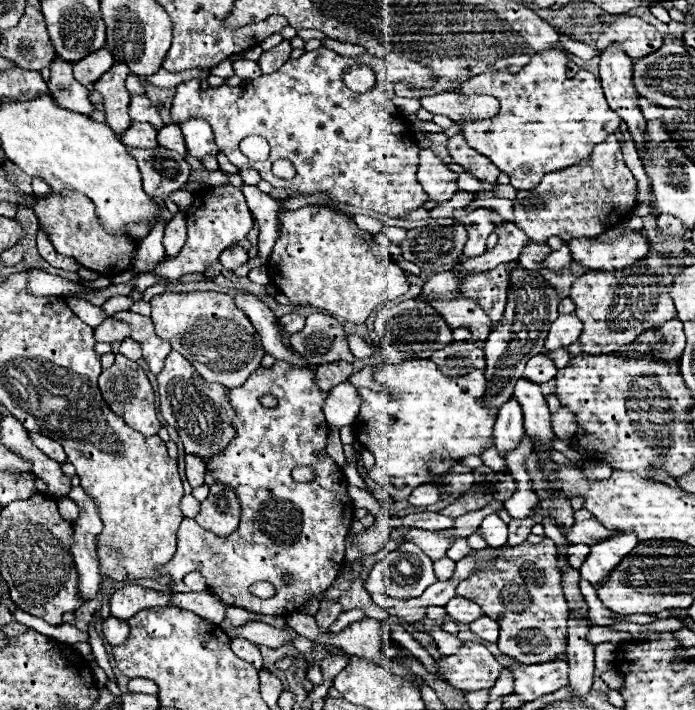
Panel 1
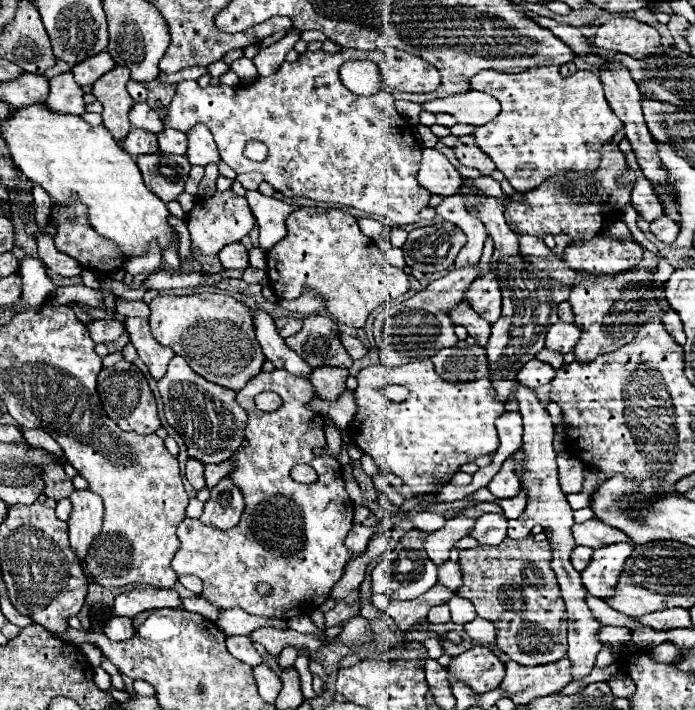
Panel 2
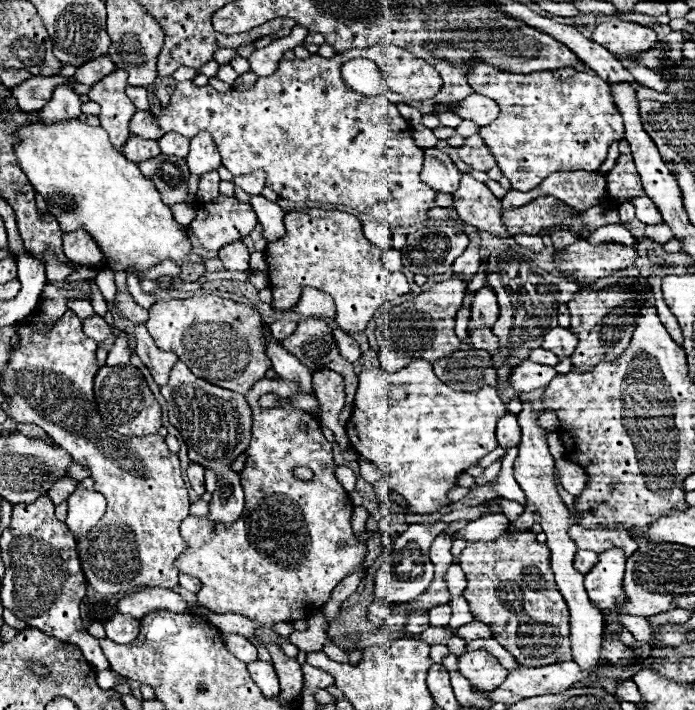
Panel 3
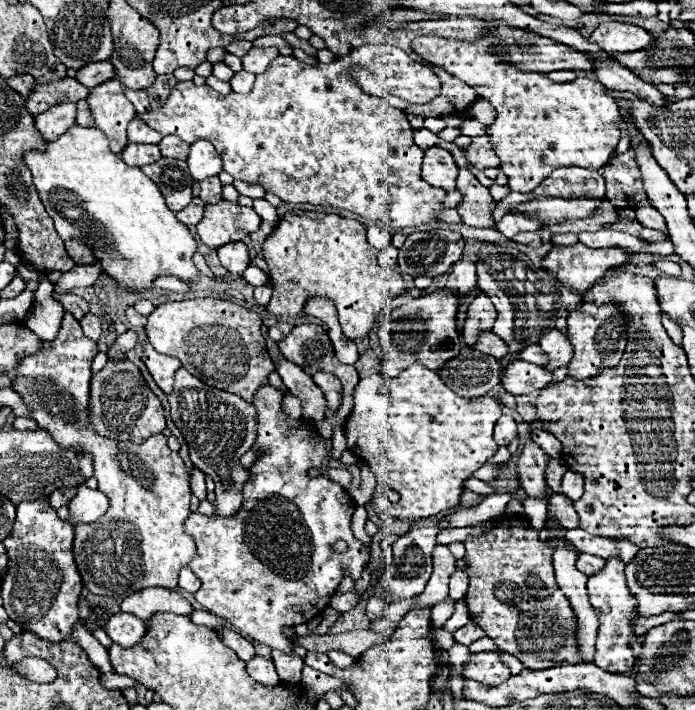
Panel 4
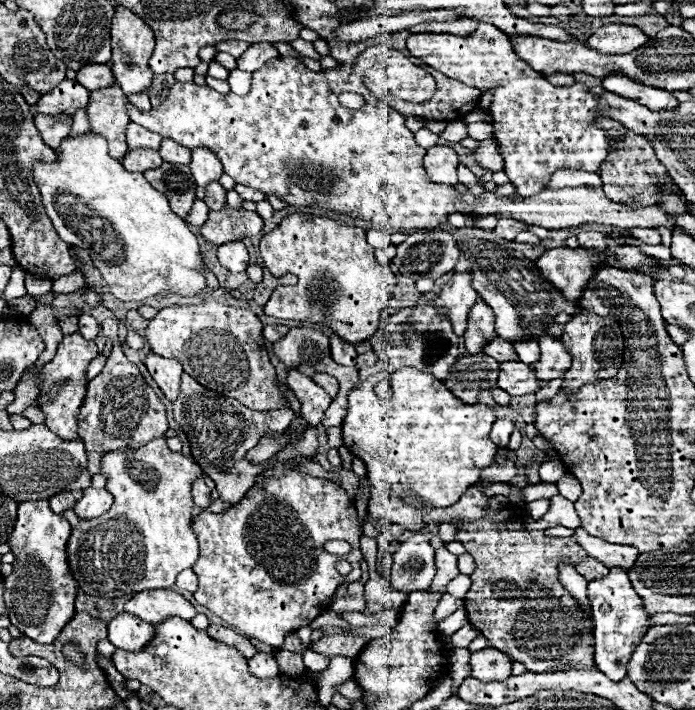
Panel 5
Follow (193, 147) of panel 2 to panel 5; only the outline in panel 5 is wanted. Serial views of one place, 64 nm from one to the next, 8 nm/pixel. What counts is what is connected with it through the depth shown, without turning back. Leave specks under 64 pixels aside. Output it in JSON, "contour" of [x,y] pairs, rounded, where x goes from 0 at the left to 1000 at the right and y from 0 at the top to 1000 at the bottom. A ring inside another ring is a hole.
{"contour":[[[296,208],[276,211],[273,239],[276,239],[276,248],[285,262],[299,262],[302,256],[314,256],[319,248],[317,225]]]}

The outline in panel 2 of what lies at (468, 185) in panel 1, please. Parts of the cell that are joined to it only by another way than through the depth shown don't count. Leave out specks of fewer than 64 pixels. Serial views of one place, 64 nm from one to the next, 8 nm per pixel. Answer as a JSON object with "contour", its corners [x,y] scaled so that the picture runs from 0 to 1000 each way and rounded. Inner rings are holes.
{"contour":[[[705,248],[685,251],[682,259],[685,259],[688,268],[694,268],[694,270],[702,273],[702,276],[711,276],[711,279],[728,279],[728,273],[719,268],[719,259],[717,259],[711,251],[705,251]]]}

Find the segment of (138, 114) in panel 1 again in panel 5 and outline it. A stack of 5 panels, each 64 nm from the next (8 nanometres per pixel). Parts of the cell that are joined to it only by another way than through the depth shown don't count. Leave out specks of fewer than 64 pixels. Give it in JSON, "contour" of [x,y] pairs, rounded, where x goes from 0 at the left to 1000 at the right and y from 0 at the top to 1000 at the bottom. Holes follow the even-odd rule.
{"contour":[[[187,172],[184,175],[184,208],[222,208],[227,214],[233,203],[233,192],[230,189],[222,189],[222,186],[213,186],[210,180]]]}

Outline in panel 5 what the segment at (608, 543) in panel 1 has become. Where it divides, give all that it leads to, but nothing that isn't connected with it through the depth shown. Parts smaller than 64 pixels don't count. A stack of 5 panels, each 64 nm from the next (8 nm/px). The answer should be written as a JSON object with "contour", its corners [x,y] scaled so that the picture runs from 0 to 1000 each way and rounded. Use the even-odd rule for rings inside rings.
{"contour":[[[878,800],[878,808],[869,817],[846,820],[846,845],[852,854],[855,870],[855,896],[858,896],[858,938],[878,955],[895,958],[901,952],[901,935],[924,901],[927,890],[938,882],[935,868],[927,862],[927,848],[909,828],[904,808],[895,800]]]}

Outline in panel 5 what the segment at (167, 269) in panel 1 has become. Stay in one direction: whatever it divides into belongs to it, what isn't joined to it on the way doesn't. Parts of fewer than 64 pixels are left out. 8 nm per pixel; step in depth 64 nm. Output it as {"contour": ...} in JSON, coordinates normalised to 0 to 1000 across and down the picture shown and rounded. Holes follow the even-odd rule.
{"contour":[[[322,293],[317,299],[302,296],[299,313],[291,318],[291,332],[302,344],[317,346],[317,344],[340,341],[354,332],[371,330],[377,321],[380,321],[380,313],[368,299]]]}

